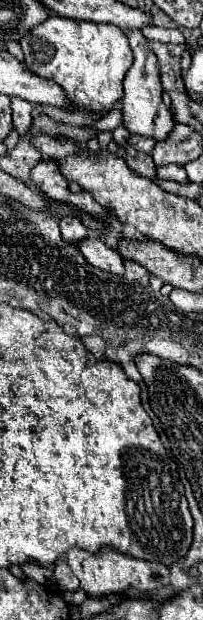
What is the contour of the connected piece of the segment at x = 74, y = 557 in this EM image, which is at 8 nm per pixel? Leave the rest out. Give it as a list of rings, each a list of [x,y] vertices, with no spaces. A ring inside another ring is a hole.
[[[77,546],[67,550],[67,562],[73,570],[73,574],[79,578],[81,588],[91,596],[91,598],[99,598],[105,594],[113,594],[113,592],[125,592],[125,590],[137,590],[139,594],[149,594],[155,590],[161,590],[165,586],[169,586],[171,578],[169,578],[169,568],[157,562],[147,562],[147,560],[137,560],[131,558],[123,552],[117,552],[109,546],[101,548],[99,552],[87,552],[81,550]]]

